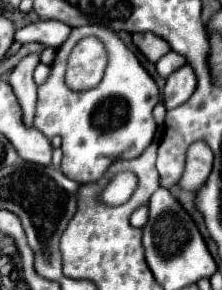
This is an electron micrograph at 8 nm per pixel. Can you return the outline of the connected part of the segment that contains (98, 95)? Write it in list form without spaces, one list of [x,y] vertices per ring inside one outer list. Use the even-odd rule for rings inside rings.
[[[85,25],[71,29],[67,41],[57,49],[57,57],[51,67],[51,77],[47,83],[39,85],[39,101],[33,127],[39,129],[45,137],[59,135],[63,139],[63,161],[61,171],[65,177],[77,183],[91,183],[104,177],[107,169],[117,157],[134,159],[139,157],[155,137],[153,107],[161,101],[157,83],[141,67],[137,55],[117,37],[115,31],[101,25]],[[95,35],[105,43],[109,53],[109,65],[103,81],[95,89],[71,91],[65,83],[67,57],[71,49],[83,37]],[[157,101],[157,103],[155,103]]]

